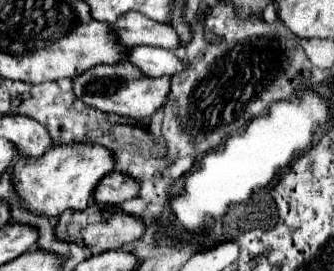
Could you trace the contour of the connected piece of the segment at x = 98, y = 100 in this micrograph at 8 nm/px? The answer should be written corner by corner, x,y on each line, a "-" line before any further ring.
123,61
119,65
99,65
83,73
83,77
75,79
75,95
83,99
85,105
95,107
103,113
117,113
117,115
135,117
135,119
149,117
157,109
161,109
169,93
171,93
169,77
147,77
129,61

